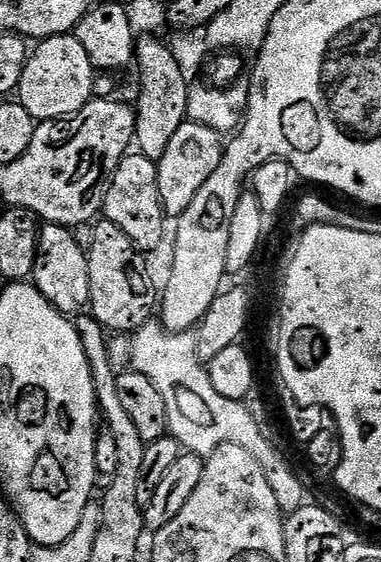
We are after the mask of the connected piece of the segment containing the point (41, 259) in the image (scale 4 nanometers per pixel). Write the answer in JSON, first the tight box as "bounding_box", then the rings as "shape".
{"bounding_box":[31,224,91,315],"shape":[[[42,224],[37,262],[31,278],[32,284],[57,308],[58,313],[66,315],[80,314],[88,306],[91,295],[89,255],[86,246],[82,242],[80,245],[73,233],[76,232],[72,228],[63,225]]]}

